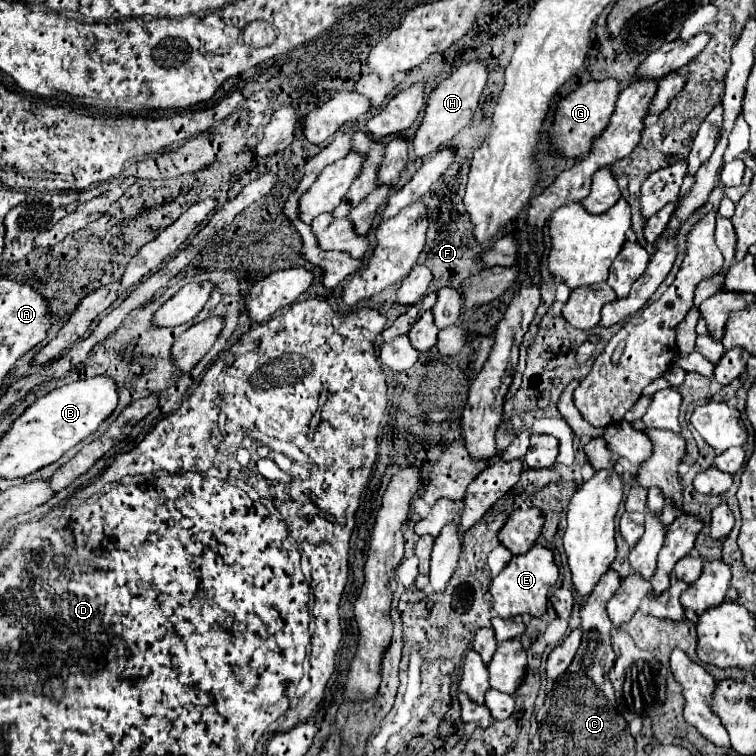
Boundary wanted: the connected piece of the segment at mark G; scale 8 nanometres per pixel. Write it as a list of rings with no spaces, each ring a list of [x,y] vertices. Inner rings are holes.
[[[617,79],[589,81],[559,101],[551,137],[553,137],[553,143],[559,147],[559,151],[563,151],[563,155],[567,155],[567,157],[589,155],[595,135],[599,135],[599,131],[603,131],[603,127],[607,127],[607,123],[611,119],[611,111],[615,111],[615,99],[619,97],[619,91],[621,89],[619,89]]]

